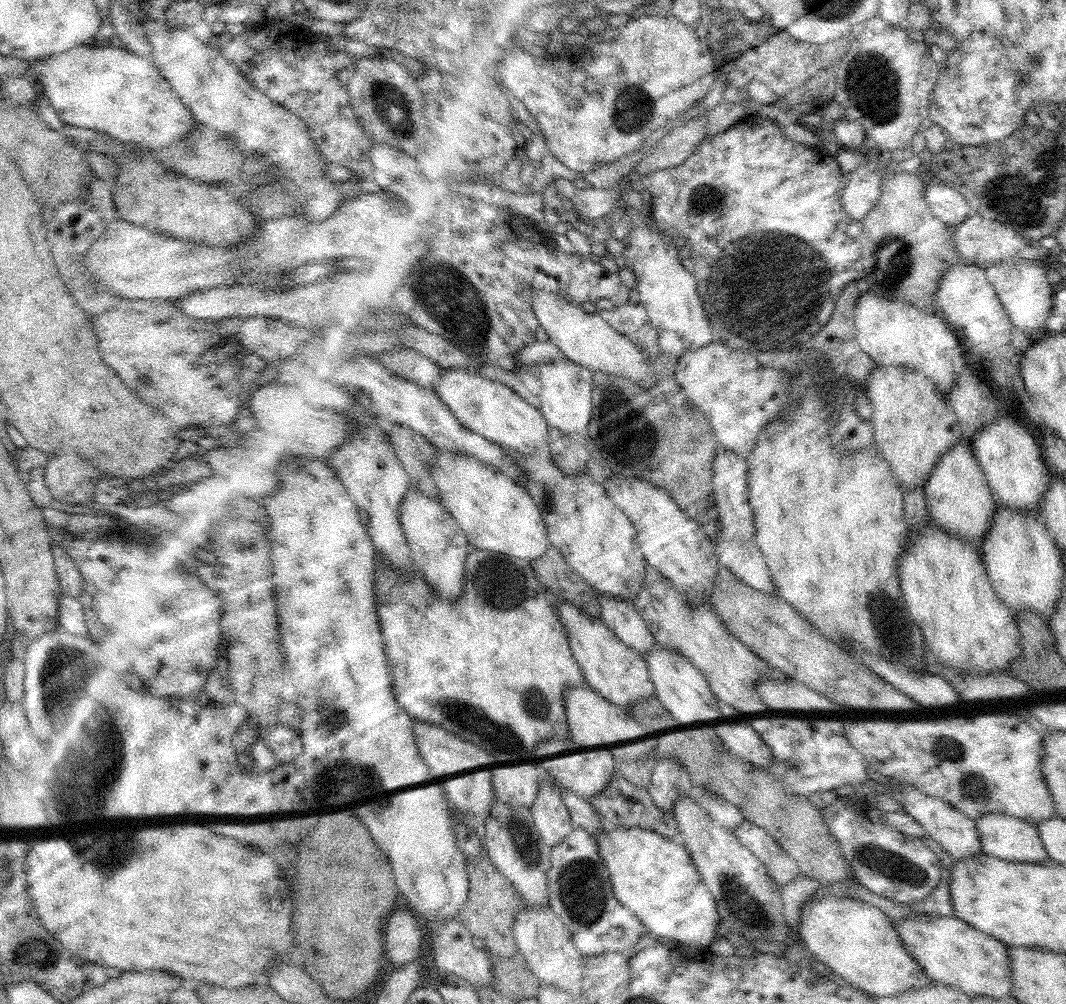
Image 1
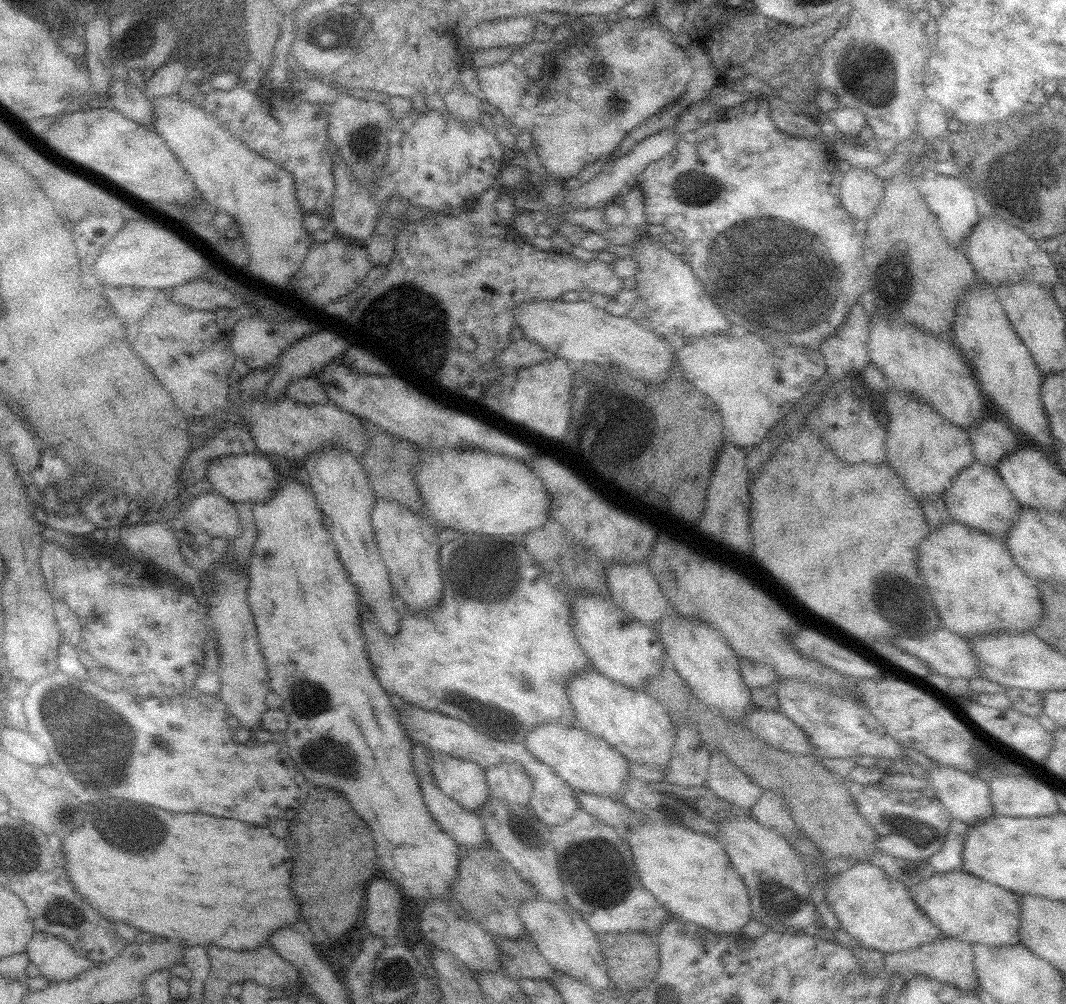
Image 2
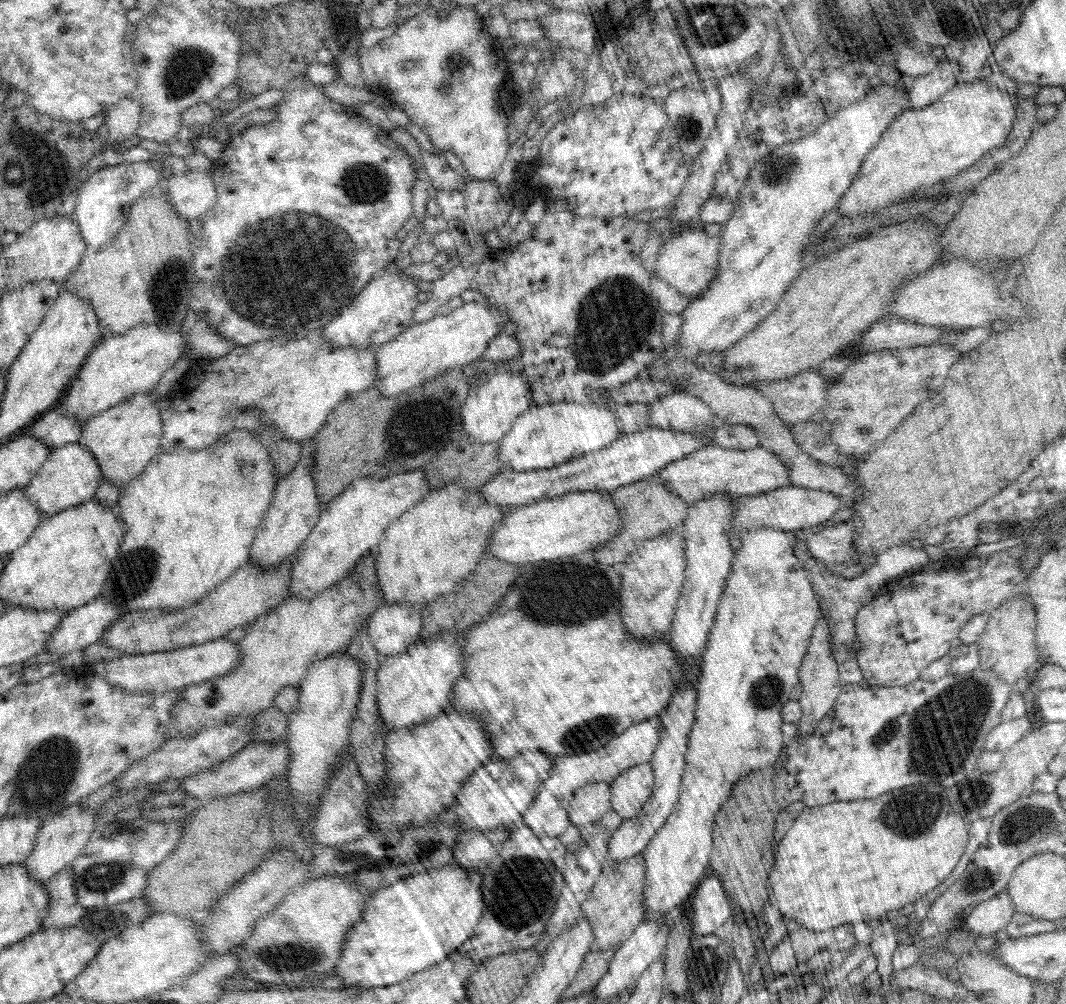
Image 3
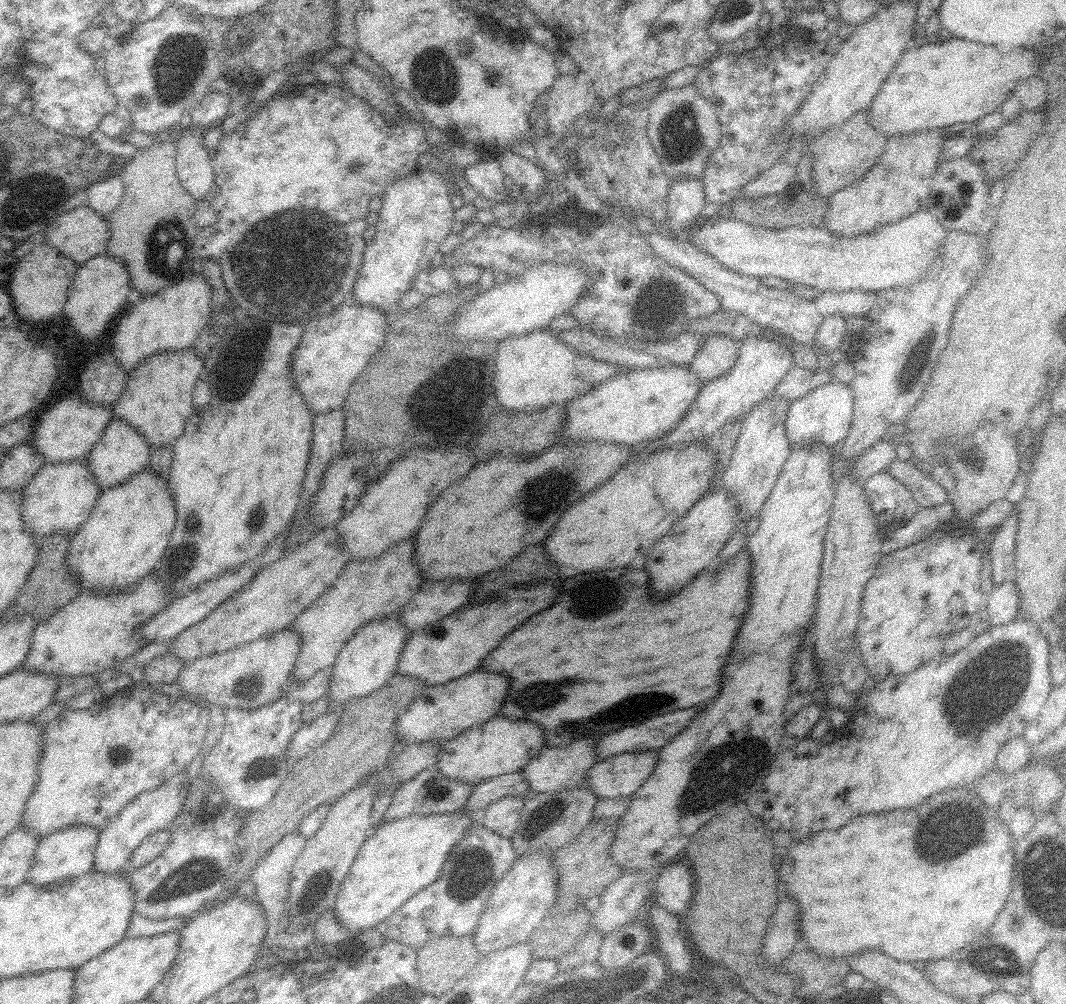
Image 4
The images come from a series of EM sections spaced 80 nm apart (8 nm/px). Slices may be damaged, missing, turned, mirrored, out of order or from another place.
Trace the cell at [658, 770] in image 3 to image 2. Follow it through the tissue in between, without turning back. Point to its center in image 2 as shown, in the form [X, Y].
[461, 824]

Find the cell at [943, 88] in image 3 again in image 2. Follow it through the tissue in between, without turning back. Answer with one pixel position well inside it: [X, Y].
[126, 98]

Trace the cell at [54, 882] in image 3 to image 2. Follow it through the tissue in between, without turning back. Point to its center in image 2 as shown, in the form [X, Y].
[946, 859]

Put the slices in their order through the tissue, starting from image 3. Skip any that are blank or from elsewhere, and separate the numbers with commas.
3, 2, 1, 4

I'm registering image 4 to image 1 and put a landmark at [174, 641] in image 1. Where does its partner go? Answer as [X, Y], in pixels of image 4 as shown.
[896, 627]

